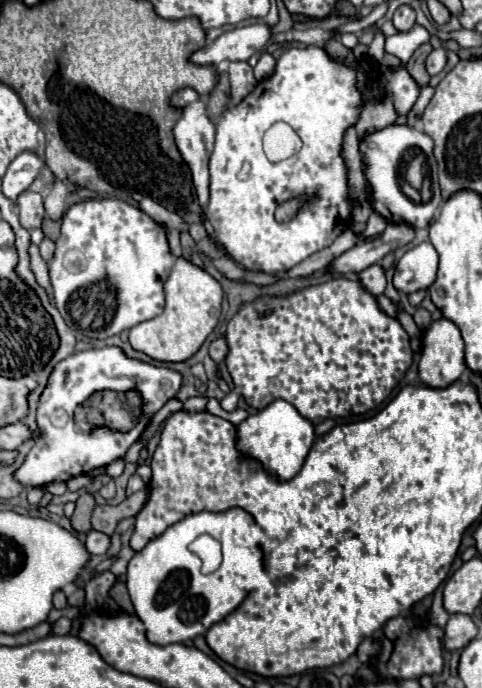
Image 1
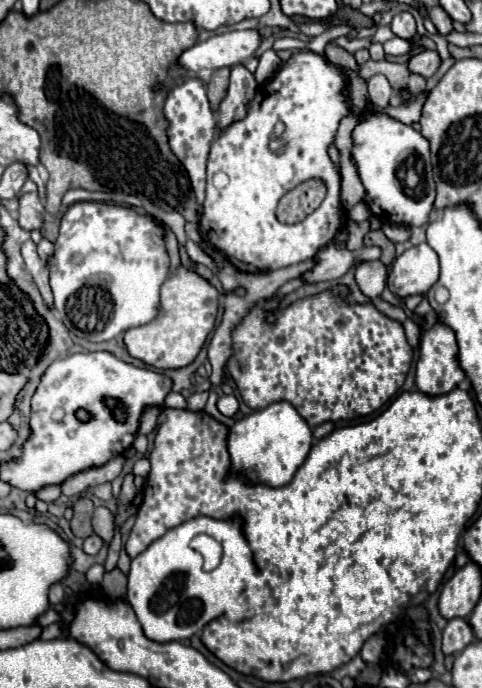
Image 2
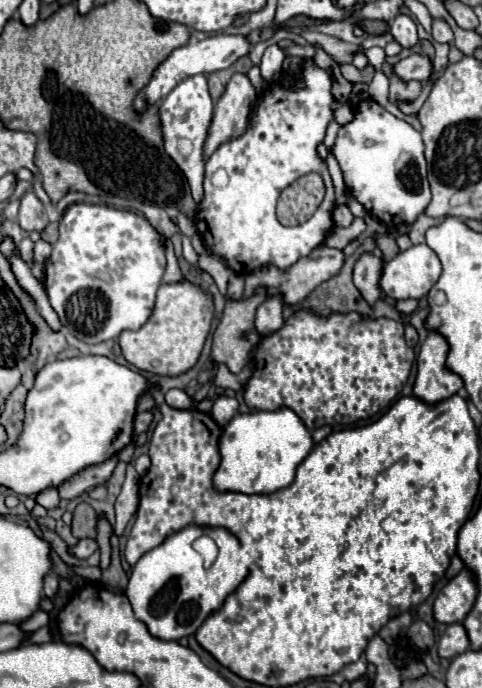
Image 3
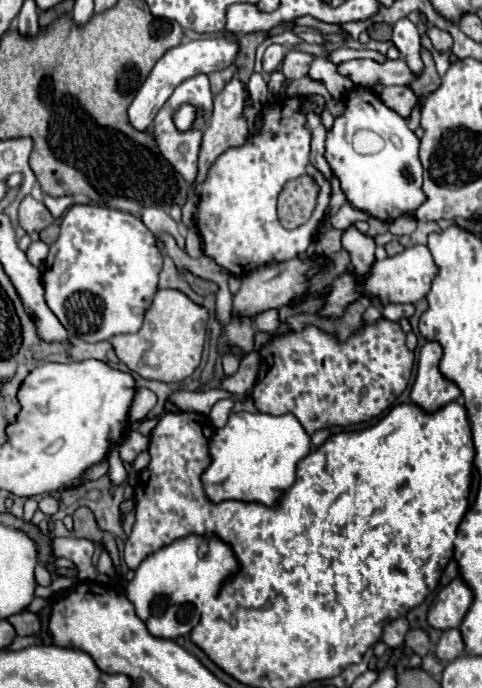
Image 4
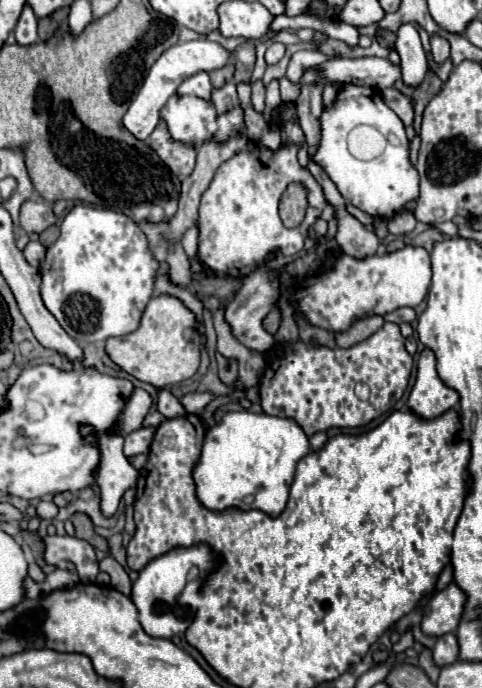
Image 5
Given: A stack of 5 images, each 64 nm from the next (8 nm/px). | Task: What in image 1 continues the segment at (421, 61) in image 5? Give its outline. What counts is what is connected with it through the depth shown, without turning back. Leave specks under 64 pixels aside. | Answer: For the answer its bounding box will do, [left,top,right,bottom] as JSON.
[392,6,416,32]

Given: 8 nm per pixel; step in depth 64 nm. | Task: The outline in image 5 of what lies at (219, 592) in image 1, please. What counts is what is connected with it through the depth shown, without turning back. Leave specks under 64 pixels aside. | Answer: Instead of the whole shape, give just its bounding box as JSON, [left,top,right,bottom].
[132,544,216,638]

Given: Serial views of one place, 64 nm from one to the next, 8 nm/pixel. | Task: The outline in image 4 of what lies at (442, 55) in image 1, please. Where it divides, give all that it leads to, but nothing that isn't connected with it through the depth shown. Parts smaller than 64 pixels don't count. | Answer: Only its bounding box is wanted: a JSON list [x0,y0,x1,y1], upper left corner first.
[338,58,414,88]

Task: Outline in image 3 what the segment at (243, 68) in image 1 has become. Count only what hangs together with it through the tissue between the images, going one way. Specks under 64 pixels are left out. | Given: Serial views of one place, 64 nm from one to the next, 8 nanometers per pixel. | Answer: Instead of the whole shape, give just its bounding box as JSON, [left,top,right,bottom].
[204,74,256,162]

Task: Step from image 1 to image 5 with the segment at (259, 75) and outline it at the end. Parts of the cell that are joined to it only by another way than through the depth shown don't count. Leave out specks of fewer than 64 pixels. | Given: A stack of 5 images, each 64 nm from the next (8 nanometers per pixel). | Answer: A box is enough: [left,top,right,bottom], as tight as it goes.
[266,42,286,64]

